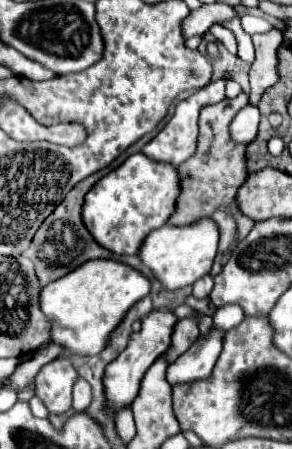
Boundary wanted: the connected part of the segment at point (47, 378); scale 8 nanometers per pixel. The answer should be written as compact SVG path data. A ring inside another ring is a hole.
M70 355L44 365L36 377L36 397L46 405L50 415L66 417L72 413L72 385L78 377Z

